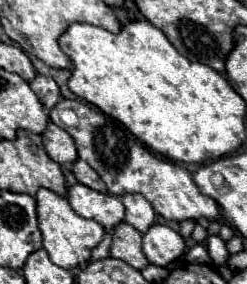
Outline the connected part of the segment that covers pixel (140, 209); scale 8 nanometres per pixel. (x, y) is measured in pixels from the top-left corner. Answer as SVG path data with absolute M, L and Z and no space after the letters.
M124 194L122 204L126 208L124 222L136 228L140 234L146 234L148 228L156 222L156 212L142 194Z

